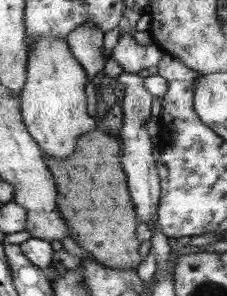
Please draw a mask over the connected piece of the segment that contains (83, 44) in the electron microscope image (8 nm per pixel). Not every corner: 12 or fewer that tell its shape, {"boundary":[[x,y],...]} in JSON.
{"boundary":[[84,23],[66,38],[89,78],[101,72],[103,35]]}

